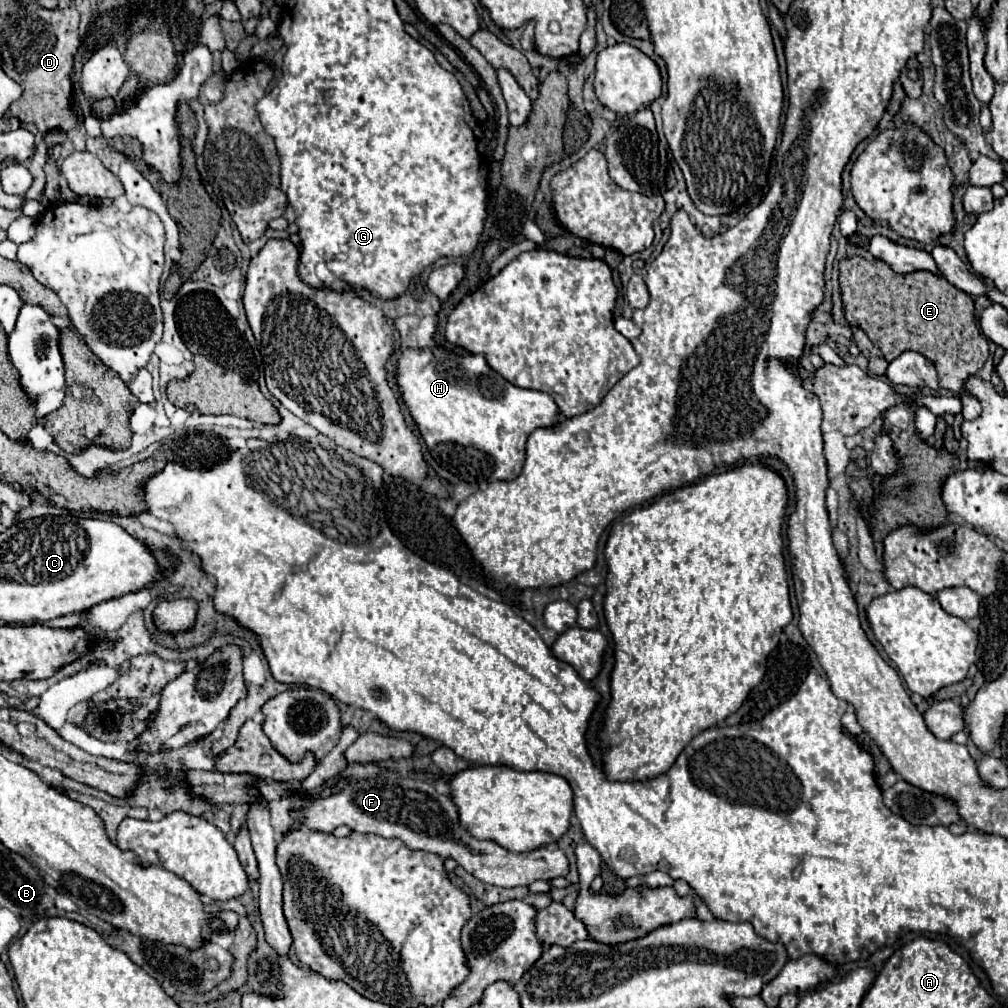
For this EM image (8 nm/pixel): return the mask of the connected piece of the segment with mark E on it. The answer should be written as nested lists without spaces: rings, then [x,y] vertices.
[[[847,258],[839,264],[839,284],[845,318],[851,328],[859,324],[889,362],[907,350],[915,350],[933,360],[941,388],[959,396],[963,418],[973,420],[979,416],[979,400],[965,396],[963,380],[985,364],[989,346],[977,328],[975,304],[969,294],[931,272],[895,274],[885,262],[869,262],[863,258]]]

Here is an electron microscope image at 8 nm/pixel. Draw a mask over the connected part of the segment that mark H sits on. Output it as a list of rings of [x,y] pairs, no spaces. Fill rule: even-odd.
[[[441,346],[401,350],[395,384],[399,386],[401,398],[413,422],[417,424],[433,460],[447,472],[471,484],[517,478],[523,468],[525,444],[529,434],[537,428],[553,426],[559,418],[559,408],[549,394],[513,386],[501,374],[497,374],[483,356],[459,356]]]

